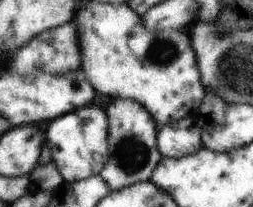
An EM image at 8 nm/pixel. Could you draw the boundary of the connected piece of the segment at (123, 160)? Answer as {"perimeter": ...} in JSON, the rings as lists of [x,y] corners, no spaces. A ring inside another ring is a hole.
{"perimeter":[[[115,100],[109,108],[105,108],[108,123],[108,159],[100,172],[101,178],[111,191],[149,181],[152,172],[162,159],[158,149],[158,126],[149,111],[138,102],[132,100]]]}

